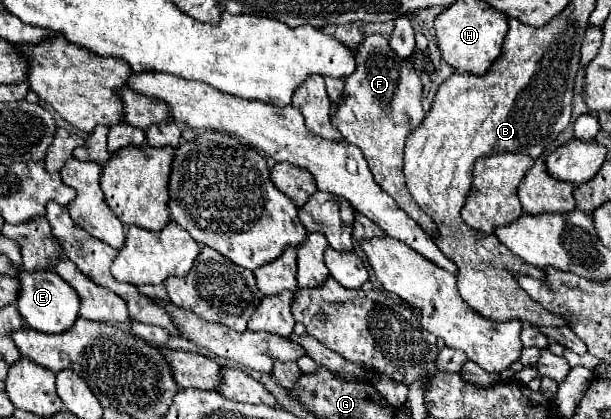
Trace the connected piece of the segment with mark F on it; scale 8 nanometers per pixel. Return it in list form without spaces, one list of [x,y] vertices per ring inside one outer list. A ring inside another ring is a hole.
[[[381,35],[365,37],[361,47],[355,51],[355,61],[357,69],[345,81],[343,99],[337,103],[331,115],[331,125],[339,129],[347,143],[357,145],[363,151],[377,185],[385,193],[389,193],[397,201],[397,205],[413,221],[417,221],[425,233],[429,233],[431,239],[437,239],[437,227],[433,219],[419,209],[419,205],[407,191],[403,175],[405,139],[425,117],[425,111],[421,107],[421,79],[407,61],[401,61],[395,55],[389,41]]]

